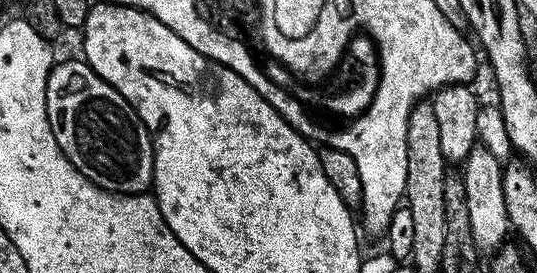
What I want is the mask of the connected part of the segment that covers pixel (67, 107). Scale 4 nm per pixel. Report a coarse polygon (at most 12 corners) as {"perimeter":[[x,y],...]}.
{"perimeter":[[86,61],[47,76],[49,127],[110,193],[146,193],[155,148]]}

